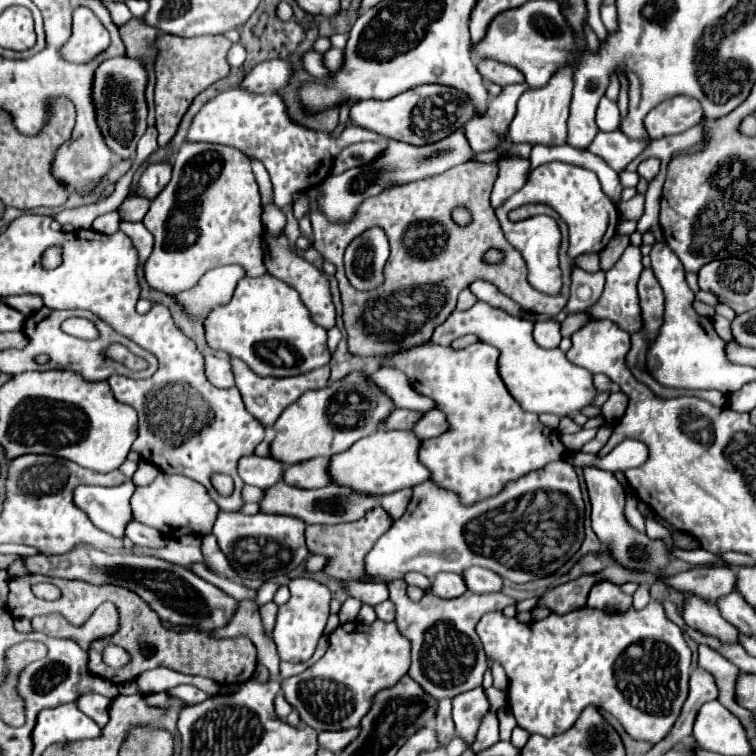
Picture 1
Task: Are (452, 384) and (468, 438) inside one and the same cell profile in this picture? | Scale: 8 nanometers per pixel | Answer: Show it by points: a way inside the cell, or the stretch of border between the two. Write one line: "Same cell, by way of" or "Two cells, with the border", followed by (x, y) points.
Same cell, by way of (477, 407)

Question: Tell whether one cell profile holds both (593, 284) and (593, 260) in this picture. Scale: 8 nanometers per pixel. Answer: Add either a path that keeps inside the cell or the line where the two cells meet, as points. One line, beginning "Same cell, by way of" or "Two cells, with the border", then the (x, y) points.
Two cells, with the border (573, 261), (574, 264), (577, 267), (579, 267), (579, 269), (582, 269), (587, 273), (593, 274), (600, 270)

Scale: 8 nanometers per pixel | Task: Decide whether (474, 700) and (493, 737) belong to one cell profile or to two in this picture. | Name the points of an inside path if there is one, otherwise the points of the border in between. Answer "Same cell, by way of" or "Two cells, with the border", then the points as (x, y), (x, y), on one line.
Two cells, with the border (469, 745), (472, 745), (475, 742), (479, 727), (481, 726), (481, 721), (490, 710)

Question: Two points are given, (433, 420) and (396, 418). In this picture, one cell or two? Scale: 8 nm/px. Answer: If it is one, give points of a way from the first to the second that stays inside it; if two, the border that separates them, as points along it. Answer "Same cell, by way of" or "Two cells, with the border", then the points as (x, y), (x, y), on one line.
Two cells, with the border (411, 430), (414, 427), (416, 420), (418, 419), (419, 413)

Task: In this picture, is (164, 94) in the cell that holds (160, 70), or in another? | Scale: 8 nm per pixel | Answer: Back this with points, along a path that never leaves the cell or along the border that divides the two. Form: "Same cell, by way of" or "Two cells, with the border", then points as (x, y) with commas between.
Same cell, by way of (165, 80)

